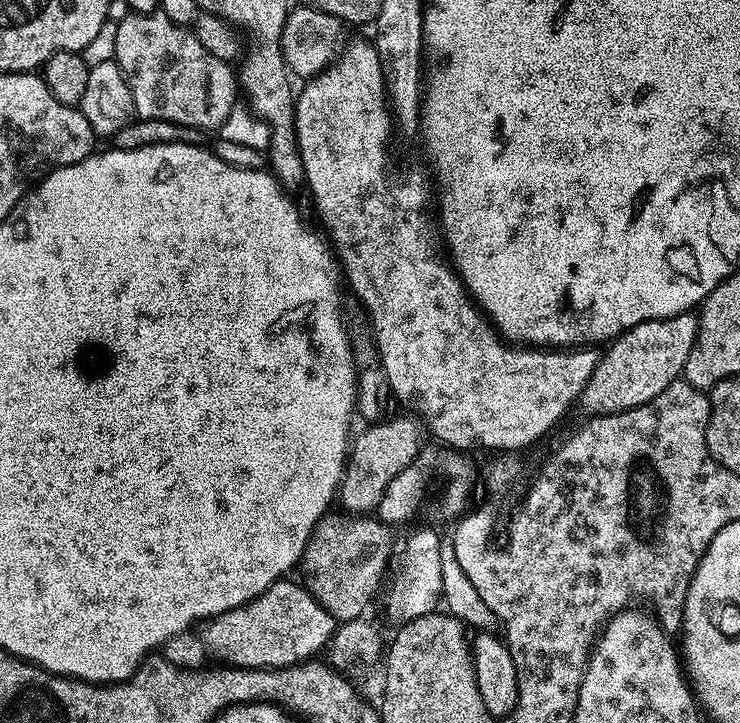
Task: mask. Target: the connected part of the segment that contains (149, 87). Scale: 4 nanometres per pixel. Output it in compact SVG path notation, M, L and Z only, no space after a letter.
M157 10L150 13L132 12L127 14L116 24L116 55L114 61L119 68L119 75L127 84L130 94L133 96L133 106L135 115L141 120L158 120L165 126L179 126L181 128L195 128L203 130L203 128L212 128L218 130L226 122L226 118L232 113L233 108L238 104L238 76L234 71L233 65L229 61L222 58L214 58L214 54L210 54L210 50L202 47L202 42L198 42L198 38L185 25L175 24L172 17L163 10Z

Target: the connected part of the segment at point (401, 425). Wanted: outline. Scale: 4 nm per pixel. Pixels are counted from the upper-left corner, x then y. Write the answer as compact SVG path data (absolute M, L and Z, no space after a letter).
M393 415L381 420L379 424L368 424L357 436L355 433L338 493L338 504L341 504L339 507L345 513L375 513L382 502L382 494L386 494L386 486L390 486L390 482L394 482L394 478L398 478L398 474L406 470L406 466L417 463L422 424L411 415L403 415Z

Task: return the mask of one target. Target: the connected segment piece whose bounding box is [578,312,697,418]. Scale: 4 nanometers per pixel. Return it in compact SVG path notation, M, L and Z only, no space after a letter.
M683 312L670 318L647 320L617 336L603 349L604 356L602 352L594 366L594 374L590 374L590 382L586 382L586 386L582 390L578 408L585 412L583 415L591 418L634 410L638 406L658 398L658 394L662 394L662 390L666 390L666 386L681 379L684 375L686 358L690 358L690 350L696 341L696 321L697 317L692 312Z

